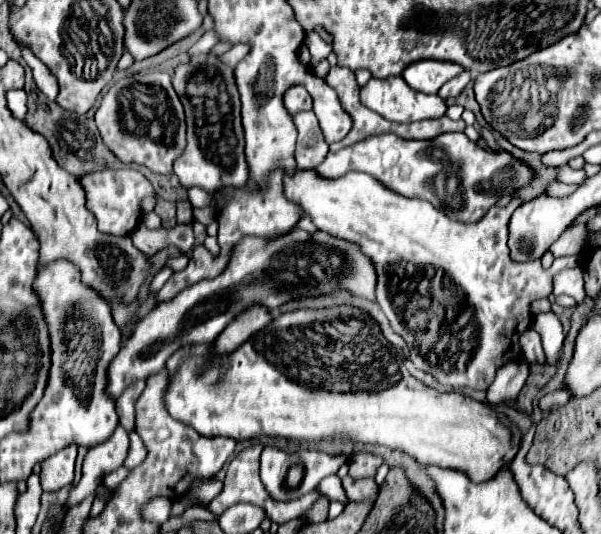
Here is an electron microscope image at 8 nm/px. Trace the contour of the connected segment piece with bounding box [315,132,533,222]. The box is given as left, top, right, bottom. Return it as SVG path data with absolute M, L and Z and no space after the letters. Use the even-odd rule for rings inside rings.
M463 132L441 134L433 140L405 140L395 134L367 136L357 146L329 152L315 168L321 178L339 178L353 170L371 174L405 198L427 200L459 222L479 222L503 194L513 194L513 188L529 184L533 176L531 168L515 160L509 152L483 150L475 142L469 142Z

